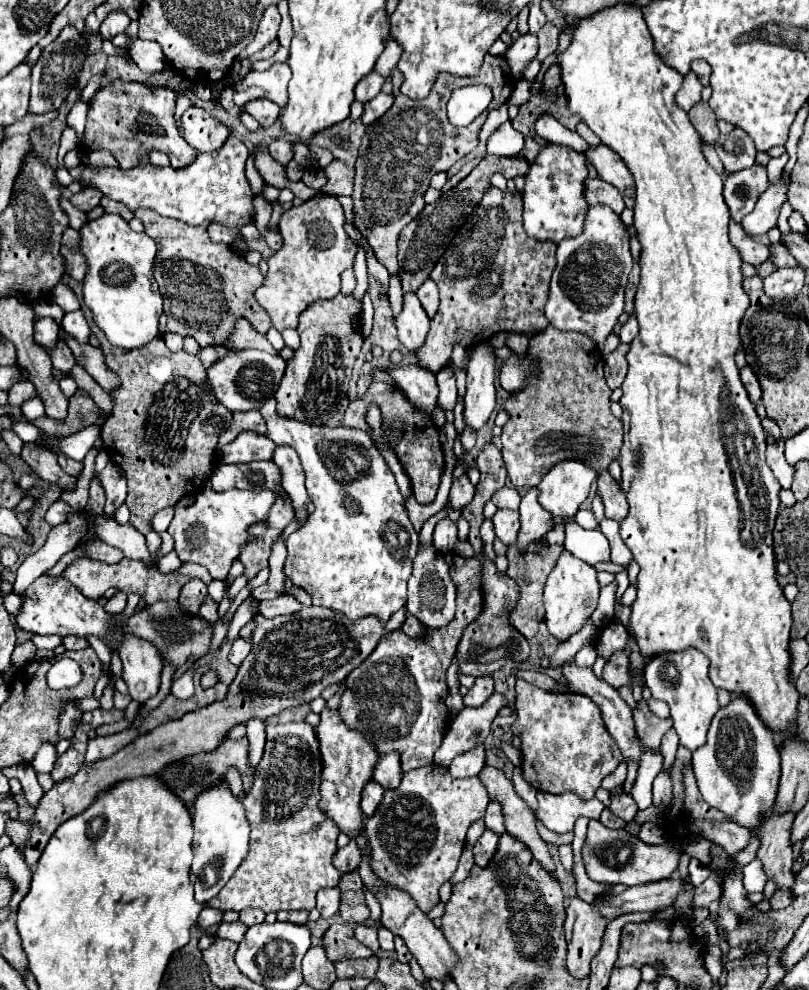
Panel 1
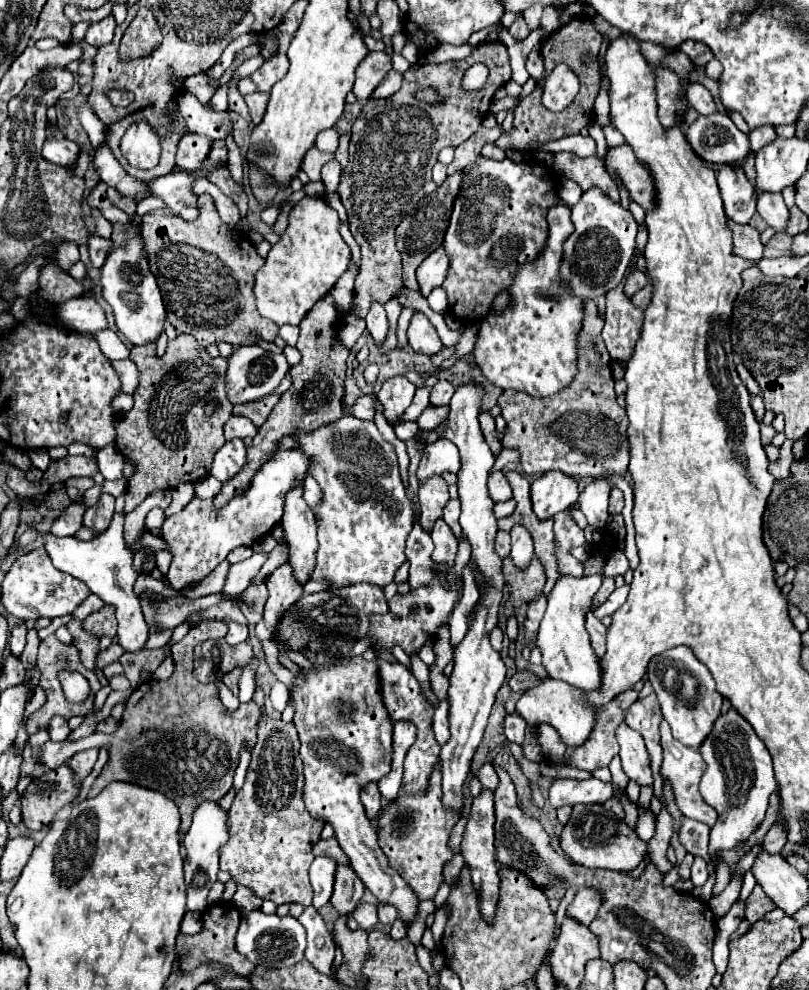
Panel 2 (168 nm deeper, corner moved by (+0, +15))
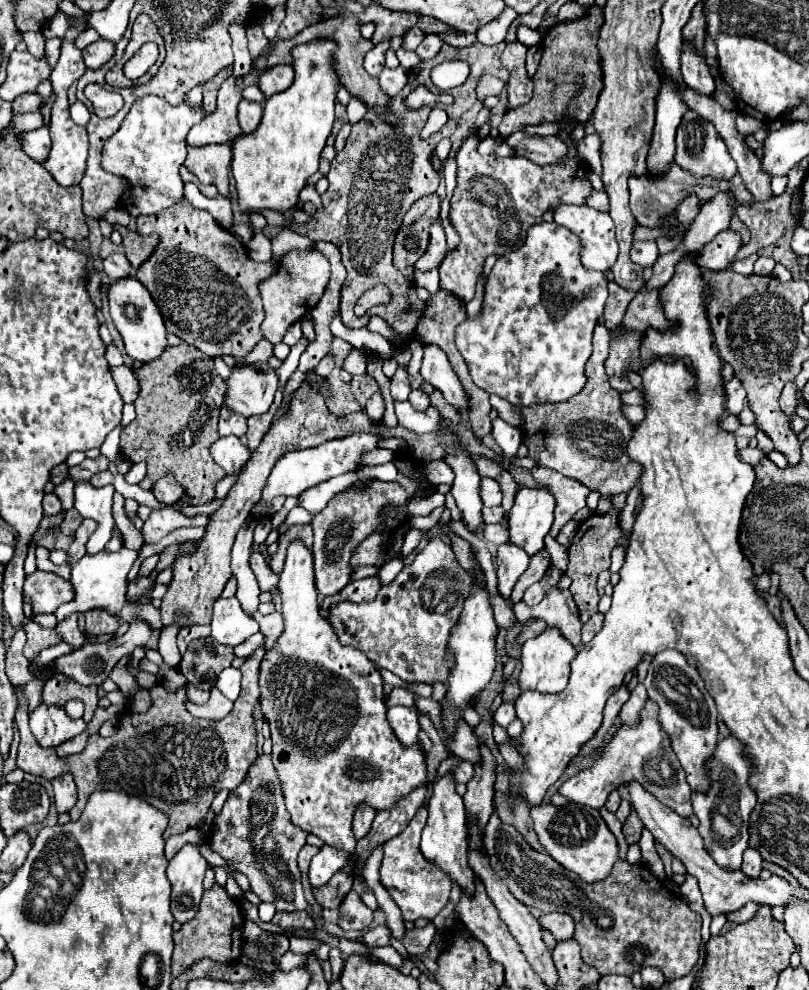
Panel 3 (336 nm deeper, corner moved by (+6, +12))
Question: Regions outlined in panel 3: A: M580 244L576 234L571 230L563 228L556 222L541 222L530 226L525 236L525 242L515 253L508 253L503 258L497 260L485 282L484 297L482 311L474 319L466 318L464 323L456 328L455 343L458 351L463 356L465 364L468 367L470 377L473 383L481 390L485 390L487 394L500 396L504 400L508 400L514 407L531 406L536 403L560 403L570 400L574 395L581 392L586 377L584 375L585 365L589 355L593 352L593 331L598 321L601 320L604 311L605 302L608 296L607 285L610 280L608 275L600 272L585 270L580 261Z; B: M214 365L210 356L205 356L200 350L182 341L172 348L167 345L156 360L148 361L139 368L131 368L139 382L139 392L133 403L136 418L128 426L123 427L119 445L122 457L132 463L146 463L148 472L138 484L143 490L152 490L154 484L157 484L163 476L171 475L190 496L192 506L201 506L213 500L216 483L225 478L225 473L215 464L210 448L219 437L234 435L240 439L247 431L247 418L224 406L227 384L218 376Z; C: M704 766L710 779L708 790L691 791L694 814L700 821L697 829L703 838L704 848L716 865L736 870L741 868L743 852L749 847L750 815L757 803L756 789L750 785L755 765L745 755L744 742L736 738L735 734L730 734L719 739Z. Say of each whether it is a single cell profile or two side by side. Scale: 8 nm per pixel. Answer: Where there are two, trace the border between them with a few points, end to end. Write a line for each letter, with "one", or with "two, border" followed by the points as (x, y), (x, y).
A: one
B: two, border (223, 405), (219, 411), (216, 425), (219, 436)
C: one

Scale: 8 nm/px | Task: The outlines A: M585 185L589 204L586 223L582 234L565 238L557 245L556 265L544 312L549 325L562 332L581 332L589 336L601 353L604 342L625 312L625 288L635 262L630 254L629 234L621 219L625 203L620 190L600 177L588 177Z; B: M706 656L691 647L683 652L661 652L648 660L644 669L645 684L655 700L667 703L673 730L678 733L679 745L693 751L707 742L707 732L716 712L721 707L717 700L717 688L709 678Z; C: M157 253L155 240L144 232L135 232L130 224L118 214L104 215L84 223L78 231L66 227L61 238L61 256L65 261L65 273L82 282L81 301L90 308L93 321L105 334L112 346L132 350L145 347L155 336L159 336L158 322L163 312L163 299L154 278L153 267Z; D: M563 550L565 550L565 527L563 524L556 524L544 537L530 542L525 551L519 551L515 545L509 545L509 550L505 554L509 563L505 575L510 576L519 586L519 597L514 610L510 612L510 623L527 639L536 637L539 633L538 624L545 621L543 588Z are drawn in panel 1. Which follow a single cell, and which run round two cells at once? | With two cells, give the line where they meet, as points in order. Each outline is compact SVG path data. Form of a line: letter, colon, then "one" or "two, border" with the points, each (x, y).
A: two, border (589, 207), (595, 204), (604, 204), (620, 215)
B: one
C: two, border (77, 231), (79, 238), (78, 251), (84, 258), (86, 266), (82, 282)
D: one

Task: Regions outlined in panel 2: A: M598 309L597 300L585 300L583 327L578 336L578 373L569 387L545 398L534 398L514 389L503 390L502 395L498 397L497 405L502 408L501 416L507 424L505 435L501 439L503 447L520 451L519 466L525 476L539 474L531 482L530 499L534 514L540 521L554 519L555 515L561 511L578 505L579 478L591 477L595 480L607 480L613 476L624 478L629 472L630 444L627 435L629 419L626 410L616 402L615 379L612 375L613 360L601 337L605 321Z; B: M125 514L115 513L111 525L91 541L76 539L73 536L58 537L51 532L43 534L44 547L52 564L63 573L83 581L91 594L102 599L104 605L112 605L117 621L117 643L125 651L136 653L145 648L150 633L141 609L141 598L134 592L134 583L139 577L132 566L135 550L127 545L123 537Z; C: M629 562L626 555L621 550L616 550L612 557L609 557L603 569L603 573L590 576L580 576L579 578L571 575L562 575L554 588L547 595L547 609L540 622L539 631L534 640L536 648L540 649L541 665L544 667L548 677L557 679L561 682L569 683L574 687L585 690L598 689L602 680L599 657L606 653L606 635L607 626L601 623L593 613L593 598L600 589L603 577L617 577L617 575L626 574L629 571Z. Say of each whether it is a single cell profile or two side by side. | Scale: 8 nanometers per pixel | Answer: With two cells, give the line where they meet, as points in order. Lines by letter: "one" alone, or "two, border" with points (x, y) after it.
A: two, border (539, 475), (548, 470), (559, 470), (577, 479)
B: one
C: two, border (590, 608), (585, 613), (584, 625), (588, 633), (589, 644), (598, 658)

